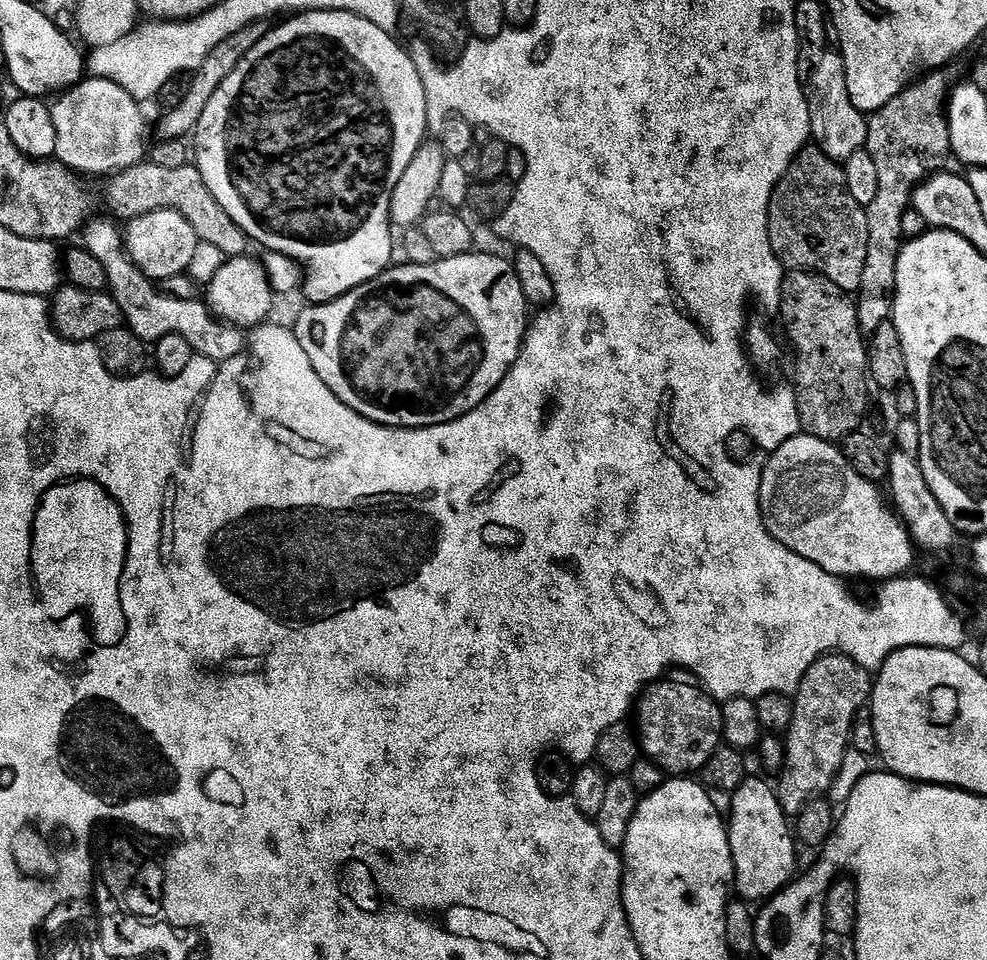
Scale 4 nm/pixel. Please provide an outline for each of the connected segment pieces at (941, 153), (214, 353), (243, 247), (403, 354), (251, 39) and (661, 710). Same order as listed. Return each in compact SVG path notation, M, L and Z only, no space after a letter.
M951 71L929 72L911 83L885 108L868 116L868 143L866 150L874 158L878 169L878 195L866 205L868 213L868 245L866 266L862 270L859 292L855 293L858 328L871 334L878 326L892 319L892 301L896 295L898 254L906 243L903 234L903 216L912 203L912 193L929 176L941 171L952 156L946 105L954 87Z
M89 219L82 229L82 247L94 254L98 262L102 262L108 275L108 291L122 310L124 324L139 340L155 342L166 338L166 334L182 334L182 338L190 342L196 356L221 362L245 351L245 333L233 324L218 319L203 299L183 301L182 298L171 297L158 287L157 281L142 274L142 270L138 270L138 266L128 257L128 251L124 248L121 225L115 219L107 219Z
M141 162L133 168L126 168L123 172L115 173L107 181L108 184L108 208L113 217L119 221L127 222L138 218L142 214L150 214L158 210L174 210L194 226L194 234L200 239L200 243L215 246L222 250L225 258L242 256L249 251L250 241L248 235L243 232L218 206L218 200L214 194L210 194L210 188L202 178L202 174L195 163L176 164L171 168L168 164L148 164Z
M473 250L462 254L458 258L437 259L433 264L410 264L400 262L389 267L388 271L366 284L359 284L335 298L329 299L329 304L316 302L297 318L294 323L294 331L302 350L306 350L306 358L318 370L318 378L330 386L330 390L350 410L354 410L375 424L381 424L387 428L429 428L446 422L454 422L462 418L470 410L477 408L481 402L492 393L506 378L508 371L514 366L514 362L520 357L520 348L524 345L524 338L528 335L530 323L530 306L522 294L522 285L518 282L518 274L514 274L512 260L503 260L500 256L491 256L488 252Z
M259 20L238 30L238 34L230 34L230 38L226 38L226 42L218 42L218 46L214 46L214 50L210 50L206 62L199 64L194 75L189 79L186 98L182 98L182 102L178 102L176 108L169 108L163 113L164 117L160 120L162 139L180 140L183 136L191 137L195 133L198 122L202 118L202 110L206 110L210 98L214 98L214 90L218 90L218 86L222 86L222 82L226 82L226 78L230 78L230 74L234 74L234 66L238 66L238 62L242 62L242 58L246 58L246 54L250 54L250 50L254 50L254 46L258 46L258 42L262 42L262 38L266 38L268 31L270 31L269 21Z
M657 682L644 689L634 708L634 731L640 742L640 751L665 773L676 778L688 778L699 773L710 762L714 750L721 747L724 734L724 713L721 705L708 695L703 687L692 684L664 684Z

